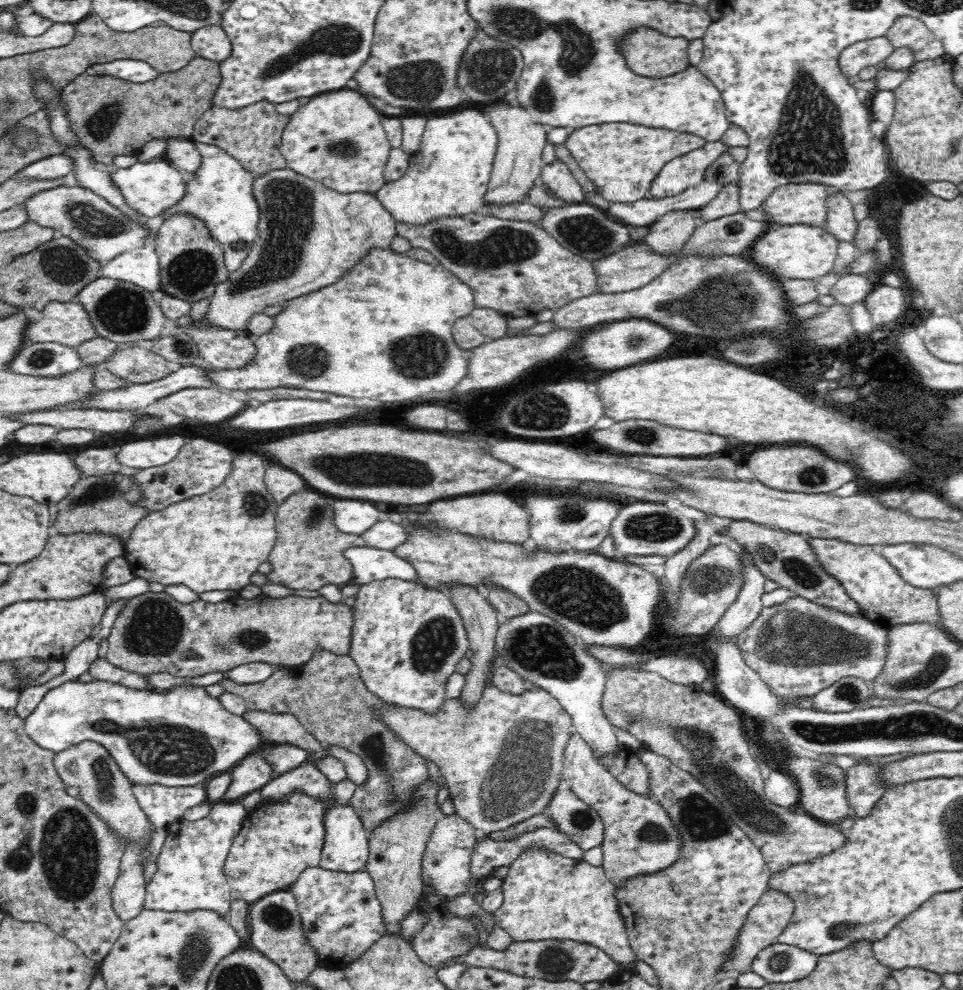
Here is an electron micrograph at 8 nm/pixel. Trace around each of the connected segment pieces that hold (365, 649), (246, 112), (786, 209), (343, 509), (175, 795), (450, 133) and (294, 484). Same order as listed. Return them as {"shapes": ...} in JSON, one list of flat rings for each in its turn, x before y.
{"shapes":[[[386,578,384,580,376,580,374,582,369,582,368,584,360,585,359,591,355,595,355,603,351,609,353,610,354,623,348,655,350,655,350,658,354,660,354,663,358,665,364,686,366,686,373,695,376,695,379,699,382,699,390,705,398,704,400,706,407,706,408,708,419,708,424,712,431,712,434,714,434,712,440,708,440,704,446,699,445,684,447,683,448,677,451,674,456,673,456,664,458,664,462,658,467,657,471,652,468,631,466,631,464,621,462,621,462,615,455,607,451,597,438,589,432,589,428,586,418,584,418,582,415,583,410,582,409,580]],[[260,101,248,104,244,108,210,107,195,122,193,133,188,140,195,144,210,144,224,149,228,155,238,160,241,165,255,175,262,175,268,170,287,166,282,155,282,133,287,127,290,115,280,114,270,102]],[[818,182,786,184,776,188,766,199,761,209,768,212,770,218,768,221,774,222,774,225,809,224,810,226,824,227,828,216,828,199,837,192,836,187]],[[338,499,334,504,334,525,350,535,364,535,379,522,380,511,369,501]],[[206,781,194,786,164,786,162,784,153,785,133,785,133,795,138,799,141,809,144,810,145,815,149,818,151,824,153,824,154,834,151,836,151,843,149,844,149,861,145,864,142,874,144,875,144,881,146,885,150,883,152,877,156,873,156,858,160,854,160,848,164,844,167,836,167,829,172,825,172,822,177,818,183,816,183,814,196,804,207,800]],[[465,103,446,113,430,115,426,123,422,145,416,153,410,154,406,172,375,193,384,208,398,223,425,225,447,216,462,216,485,210,483,198,487,191,493,160,497,151,497,132,482,105]],[[270,463,265,470,266,487,278,505,284,504,292,494,306,490,304,481,296,472,278,463]]]}

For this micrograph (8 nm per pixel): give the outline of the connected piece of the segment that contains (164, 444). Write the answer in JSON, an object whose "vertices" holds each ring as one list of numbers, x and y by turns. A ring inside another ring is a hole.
{"vertices":[[180,435,150,436,122,444,117,452,118,460,124,466,132,468,152,468,172,462,187,443,188,439]]}

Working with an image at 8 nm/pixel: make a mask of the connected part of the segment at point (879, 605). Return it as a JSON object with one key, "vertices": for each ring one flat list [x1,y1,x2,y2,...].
{"vertices":[[810,537,807,543,812,547,819,566,829,576,836,578,836,580,842,583,846,595,852,597,852,600,860,607,862,616,878,623,882,628,888,630,899,624,926,623,928,620,932,620,932,618,938,620,938,617,941,620,938,595,934,594,934,588,918,588,917,586,912,586,907,580,903,579,902,573,890,563,890,560,880,551,879,547,868,544,844,543,840,539,813,537]]}

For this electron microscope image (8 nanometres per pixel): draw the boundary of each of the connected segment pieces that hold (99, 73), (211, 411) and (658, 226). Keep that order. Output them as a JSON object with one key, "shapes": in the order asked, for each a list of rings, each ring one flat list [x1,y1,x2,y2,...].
{"shapes":[[[130,60,93,64,85,72,96,77,116,77,132,83,146,83,162,76,147,62]],[[185,388,156,400,176,414,202,418,211,423,231,419,242,412,247,402,214,388]],[[672,211,652,224,649,232,642,238,647,244,648,251,654,251,664,257,678,256,681,253,681,248,689,241,697,227,696,216,698,211]]]}

